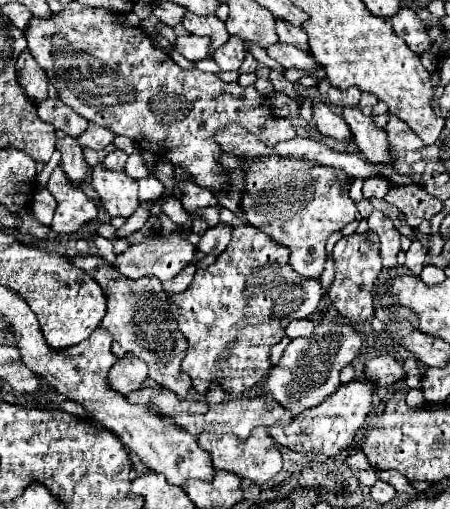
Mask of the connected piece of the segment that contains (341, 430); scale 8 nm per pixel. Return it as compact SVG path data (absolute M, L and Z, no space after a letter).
M366 379L362 381L350 381L348 385L340 385L334 395L330 395L326 401L322 401L318 407L306 409L297 415L293 421L287 425L273 425L268 428L268 433L272 439L298 453L322 453L328 457L336 457L344 449L348 449L354 441L356 431L364 425L364 419L368 417L370 405L372 405L372 391L374 385Z

